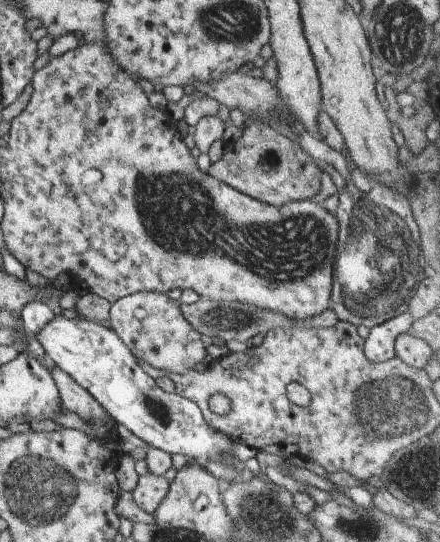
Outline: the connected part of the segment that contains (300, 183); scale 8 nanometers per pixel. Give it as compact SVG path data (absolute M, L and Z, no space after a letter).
M255 121L243 126L238 139L232 138L223 143L222 157L208 167L207 173L213 179L264 204L280 206L290 201L309 200L319 193L320 170L314 161L299 144L268 124Z

